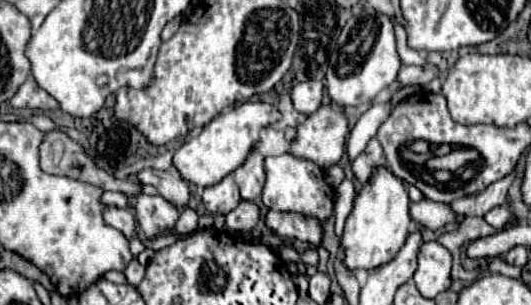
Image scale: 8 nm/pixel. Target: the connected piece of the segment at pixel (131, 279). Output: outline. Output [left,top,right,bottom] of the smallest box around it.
[125,260,145,286]

